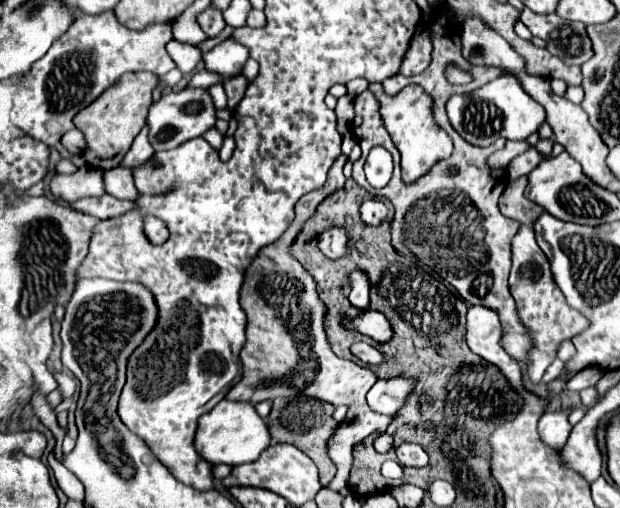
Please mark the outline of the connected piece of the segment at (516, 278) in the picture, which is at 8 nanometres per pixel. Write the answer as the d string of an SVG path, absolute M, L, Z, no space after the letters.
M520 226L518 234L512 240L512 270L510 270L508 286L510 286L512 298L516 300L520 322L526 326L532 340L532 348L528 350L528 360L530 360L528 376L530 376L530 382L536 386L542 382L546 368L556 358L560 342L566 338L572 338L574 334L580 334L590 324L586 322L586 316L578 314L574 308L568 306L564 294L558 290L548 266L548 258L544 256L544 252L534 240L532 226Z

